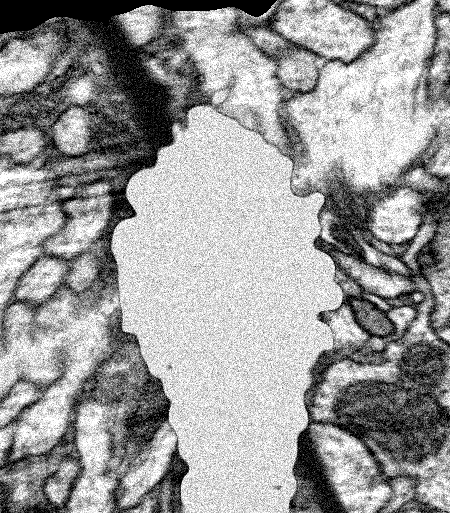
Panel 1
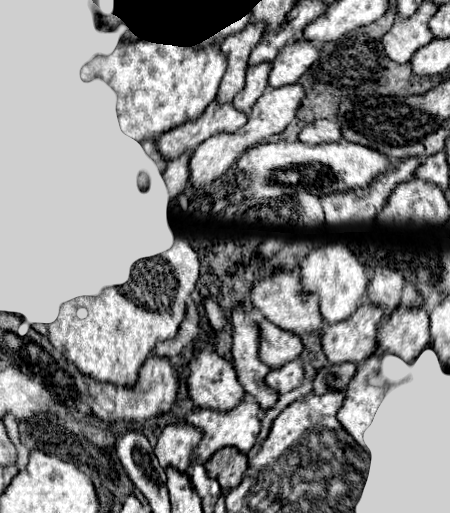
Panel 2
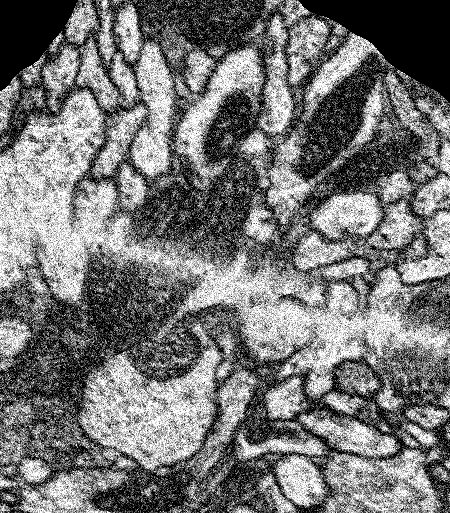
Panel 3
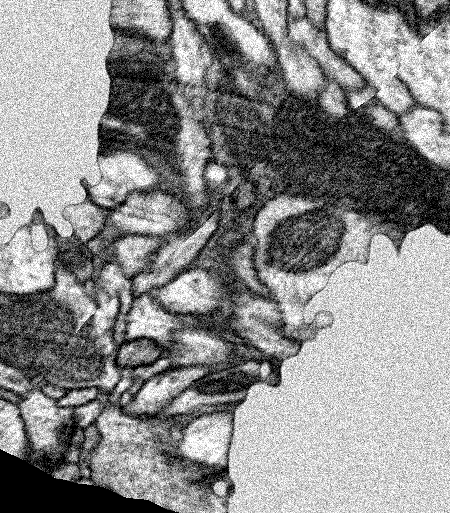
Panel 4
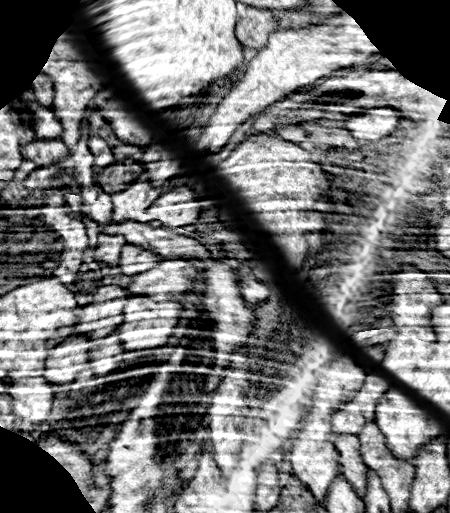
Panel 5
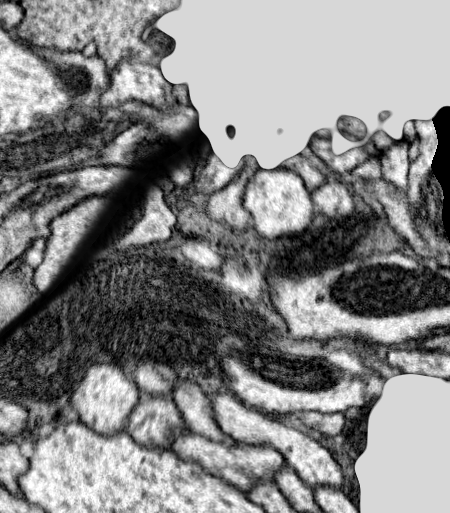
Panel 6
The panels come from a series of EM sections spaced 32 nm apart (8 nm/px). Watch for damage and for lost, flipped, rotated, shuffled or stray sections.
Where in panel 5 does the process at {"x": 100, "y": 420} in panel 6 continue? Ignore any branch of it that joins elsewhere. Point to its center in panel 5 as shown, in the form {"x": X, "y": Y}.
{"x": 416, "y": 296}

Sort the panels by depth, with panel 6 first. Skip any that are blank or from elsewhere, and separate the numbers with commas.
6, 3, 2, 4, 5, 1

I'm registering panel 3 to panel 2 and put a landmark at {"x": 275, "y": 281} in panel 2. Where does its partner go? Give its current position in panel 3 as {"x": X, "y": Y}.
{"x": 306, "y": 244}

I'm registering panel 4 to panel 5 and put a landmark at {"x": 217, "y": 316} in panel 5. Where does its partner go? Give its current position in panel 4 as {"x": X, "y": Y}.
{"x": 185, "y": 160}

